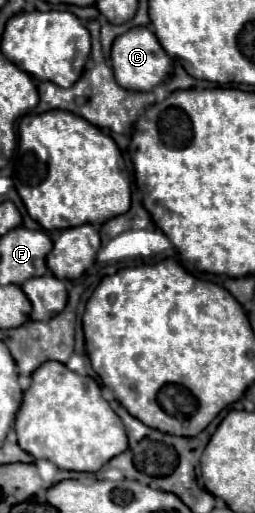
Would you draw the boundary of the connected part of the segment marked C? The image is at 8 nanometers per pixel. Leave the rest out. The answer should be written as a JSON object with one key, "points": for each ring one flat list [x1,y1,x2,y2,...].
{"points":[[136,27,120,35,112,45,110,59,118,85,130,91,152,91,170,71,170,57,148,27]]}

